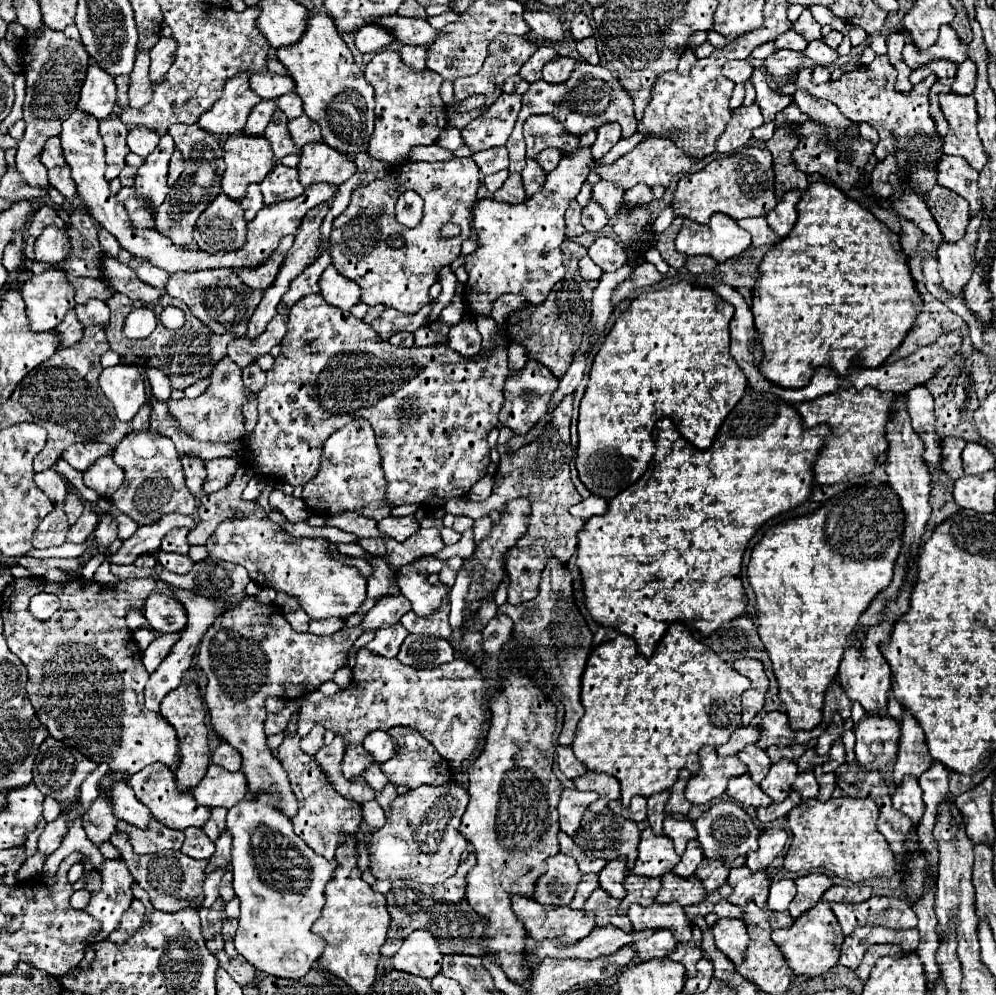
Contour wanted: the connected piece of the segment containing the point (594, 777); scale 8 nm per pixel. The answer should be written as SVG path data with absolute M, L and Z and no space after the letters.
M587 772L573 780L577 790L595 790L600 796L610 800L620 799L620 784L611 776L603 772Z

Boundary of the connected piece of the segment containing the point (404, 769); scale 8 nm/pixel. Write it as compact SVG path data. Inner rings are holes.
M395 726L389 730L389 734L393 734L393 738L397 740L397 756L393 756L391 760L381 764L381 770L389 776L391 784L395 786L407 786L407 788L417 788L421 784L431 784L431 786L443 786L453 782L453 768L451 764L439 756L439 752L435 752L433 744L429 744L429 740L425 740L415 728L409 726Z

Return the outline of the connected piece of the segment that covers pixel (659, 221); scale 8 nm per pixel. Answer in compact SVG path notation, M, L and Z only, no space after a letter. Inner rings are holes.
M665 206L665 208L659 212L659 216L653 220L653 236L659 234L659 232L663 232L663 230L673 222L673 218L675 218L673 208L671 208L671 206Z

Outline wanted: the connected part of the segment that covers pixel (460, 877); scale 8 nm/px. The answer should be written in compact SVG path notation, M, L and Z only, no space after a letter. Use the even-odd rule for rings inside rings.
M469 852L469 858L461 862L461 868L451 878L447 878L447 886L445 884L427 886L427 884L413 882L413 880L393 880L391 890L385 896L387 898L387 910L391 914L391 928L387 934L387 942L397 940L397 944L393 944L397 948L399 942L403 938L407 938L413 930L425 928L445 944L445 948L441 946L441 950L445 954L483 956L485 954L483 932L487 926L487 918L473 912L473 908L471 908L471 904L467 904L467 896L465 896L467 872L473 866L471 858L475 858L473 852Z

